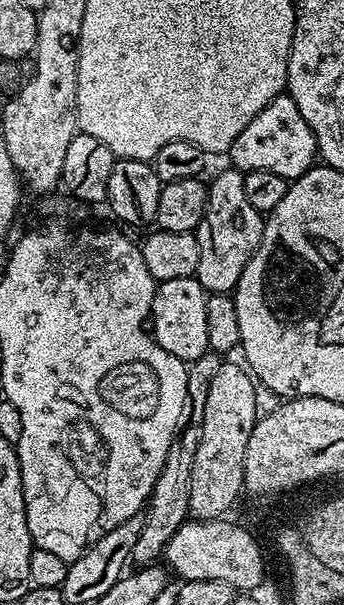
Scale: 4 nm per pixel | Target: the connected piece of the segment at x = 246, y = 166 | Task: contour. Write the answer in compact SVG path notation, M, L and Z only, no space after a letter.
M282 93L270 101L267 109L263 109L263 113L259 113L259 117L255 117L255 121L251 121L251 125L247 125L243 133L239 133L239 137L235 137L227 152L227 158L242 173L279 173L279 177L292 181L310 171L318 162L319 156L311 125L307 125L307 121L303 121L303 113L295 109L293 98L288 93Z

